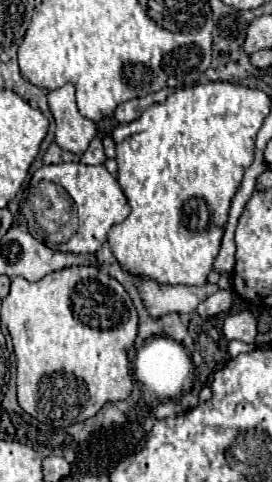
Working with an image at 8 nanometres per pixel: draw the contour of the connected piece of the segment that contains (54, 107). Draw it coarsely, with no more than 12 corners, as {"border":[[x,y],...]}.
{"border":[[72,84],[48,92],[56,144],[80,156],[96,126],[78,112]]}

